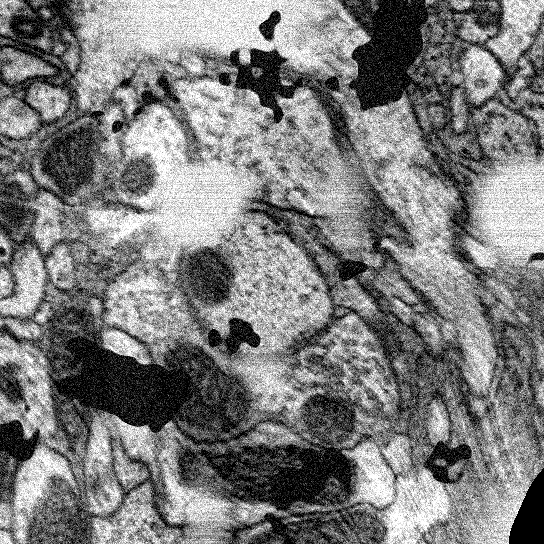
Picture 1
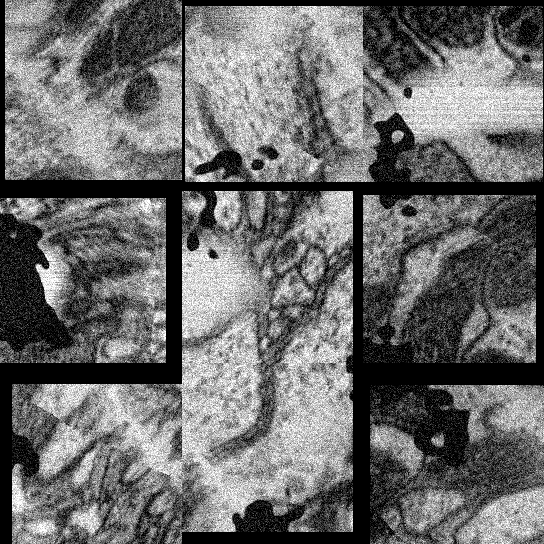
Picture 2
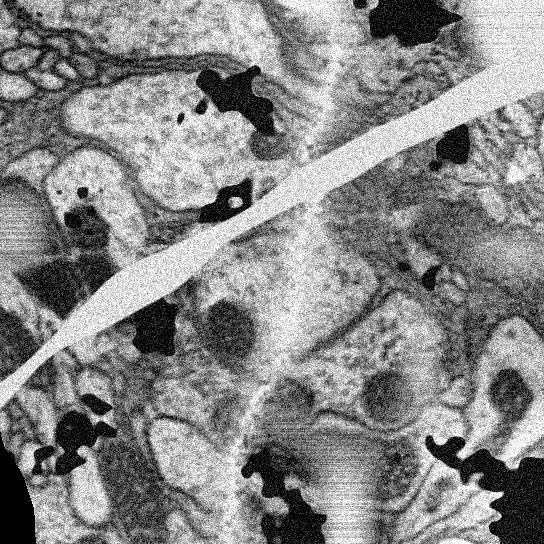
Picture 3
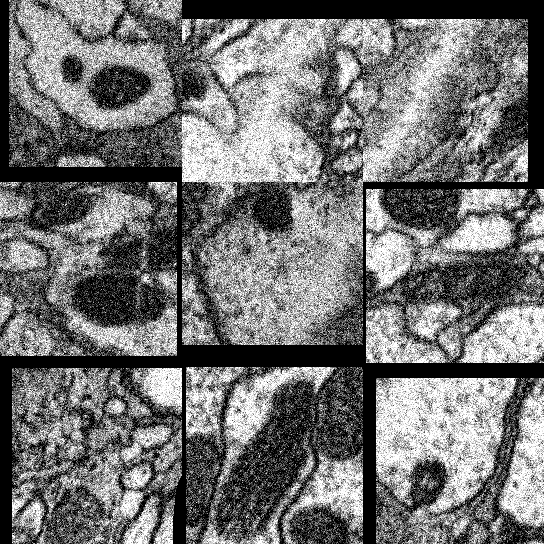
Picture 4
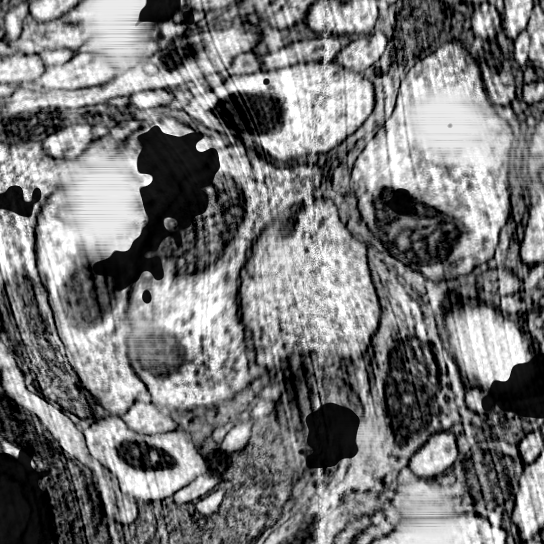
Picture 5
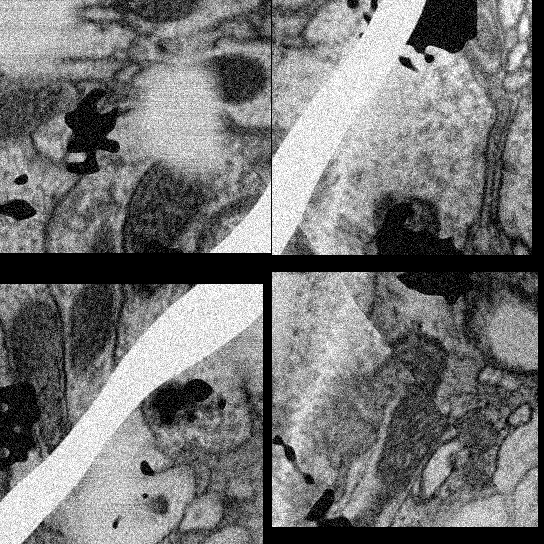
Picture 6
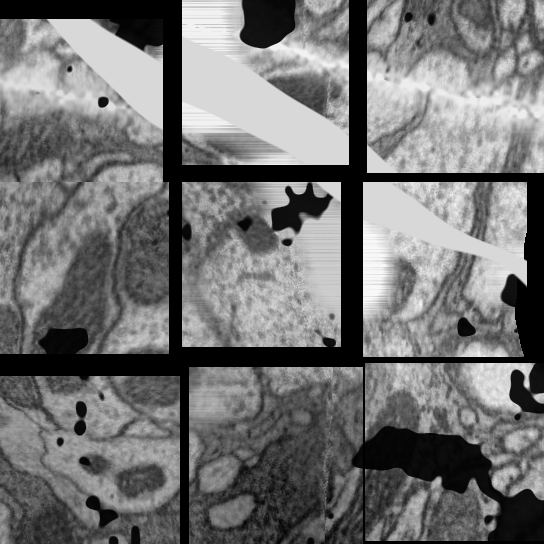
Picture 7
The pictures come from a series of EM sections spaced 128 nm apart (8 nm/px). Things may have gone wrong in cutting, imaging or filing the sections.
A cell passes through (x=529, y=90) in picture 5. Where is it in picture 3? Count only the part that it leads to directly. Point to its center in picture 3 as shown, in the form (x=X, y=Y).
(x=84, y=63)

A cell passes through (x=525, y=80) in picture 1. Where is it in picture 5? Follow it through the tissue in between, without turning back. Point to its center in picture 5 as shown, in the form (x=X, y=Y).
(x=534, y=444)

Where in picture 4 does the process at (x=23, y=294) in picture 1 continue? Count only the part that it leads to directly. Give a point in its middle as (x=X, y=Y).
(x=479, y=234)

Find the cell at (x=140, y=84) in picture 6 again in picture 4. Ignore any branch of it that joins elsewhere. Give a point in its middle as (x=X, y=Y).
(x=14, y=256)

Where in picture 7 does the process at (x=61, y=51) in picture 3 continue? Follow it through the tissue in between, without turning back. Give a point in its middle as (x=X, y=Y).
(x=533, y=60)

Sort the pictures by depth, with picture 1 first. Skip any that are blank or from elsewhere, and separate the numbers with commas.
1, 2, 3, 4, 7, 6, 5

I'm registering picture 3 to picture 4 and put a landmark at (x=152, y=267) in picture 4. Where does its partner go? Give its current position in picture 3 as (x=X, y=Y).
(x=53, y=243)

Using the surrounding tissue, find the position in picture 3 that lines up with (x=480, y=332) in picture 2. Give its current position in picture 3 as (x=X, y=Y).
(x=344, y=419)

